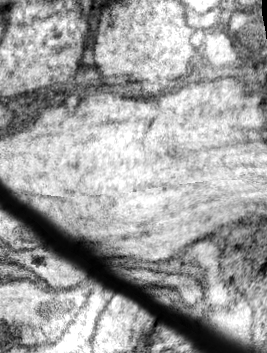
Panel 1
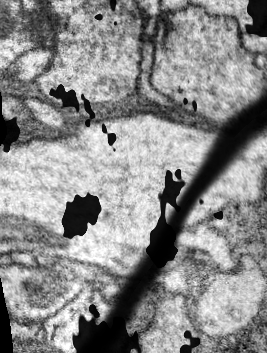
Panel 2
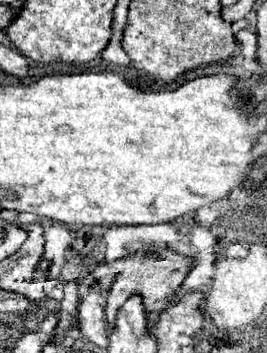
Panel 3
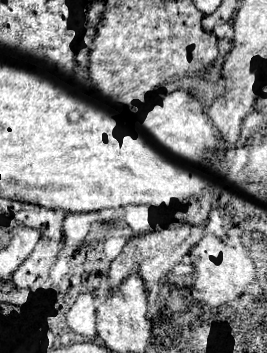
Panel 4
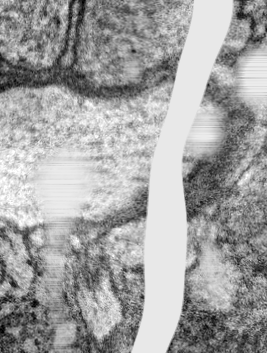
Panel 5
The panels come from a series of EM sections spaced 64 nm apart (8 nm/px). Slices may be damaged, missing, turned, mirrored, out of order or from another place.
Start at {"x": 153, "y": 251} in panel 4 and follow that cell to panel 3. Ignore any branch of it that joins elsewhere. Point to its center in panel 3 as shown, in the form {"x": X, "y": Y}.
{"x": 157, "y": 277}

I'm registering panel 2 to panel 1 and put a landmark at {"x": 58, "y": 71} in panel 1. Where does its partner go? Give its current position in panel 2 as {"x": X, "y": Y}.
{"x": 118, "y": 89}

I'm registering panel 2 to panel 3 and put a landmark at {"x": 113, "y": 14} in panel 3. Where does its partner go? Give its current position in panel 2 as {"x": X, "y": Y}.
{"x": 136, "y": 52}

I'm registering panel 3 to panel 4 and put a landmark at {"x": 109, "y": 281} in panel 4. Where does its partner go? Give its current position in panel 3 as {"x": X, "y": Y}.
{"x": 113, "y": 289}

